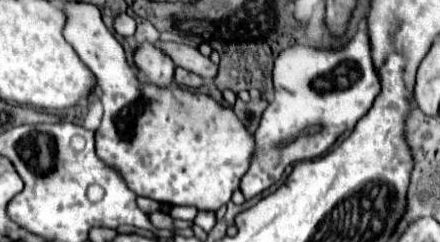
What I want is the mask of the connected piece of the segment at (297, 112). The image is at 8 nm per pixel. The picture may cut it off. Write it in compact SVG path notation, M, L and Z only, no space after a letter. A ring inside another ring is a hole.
M365 27L343 49L313 49L303 45L293 45L285 49L273 67L273 85L275 97L263 113L261 125L257 129L257 155L245 177L241 179L241 191L245 199L251 199L277 183L287 165L321 157L337 141L337 137L357 125L357 121L371 109L375 97L381 91L379 79L373 69L371 47ZM321 123L317 135L301 135L305 127ZM291 139L289 147L279 149L277 143Z

